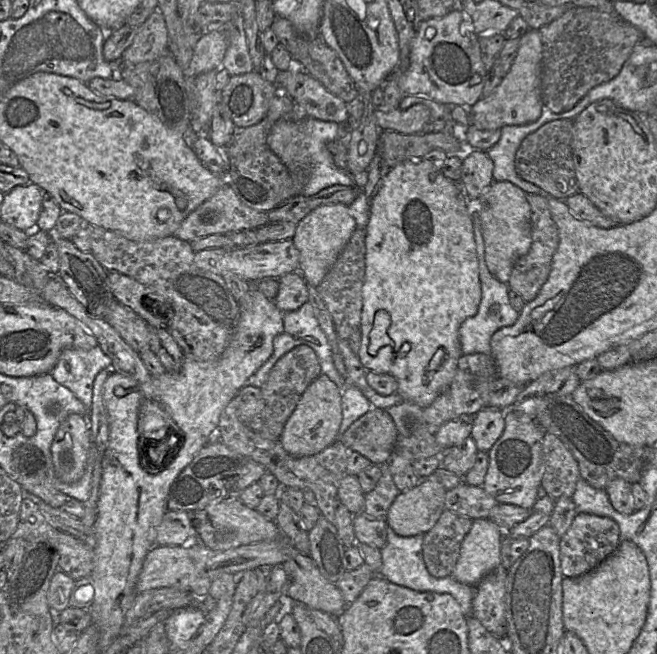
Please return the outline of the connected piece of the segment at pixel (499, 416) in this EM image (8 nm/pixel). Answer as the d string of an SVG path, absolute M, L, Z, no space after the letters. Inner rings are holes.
M485 407L474 416L470 436L475 440L478 451L488 452L504 431L504 415L499 408Z

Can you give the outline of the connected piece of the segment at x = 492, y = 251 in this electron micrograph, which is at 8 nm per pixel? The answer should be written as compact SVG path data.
M493 181L474 202L485 244L485 263L493 276L507 283L516 261L525 255L532 243L531 208L526 192L509 181Z

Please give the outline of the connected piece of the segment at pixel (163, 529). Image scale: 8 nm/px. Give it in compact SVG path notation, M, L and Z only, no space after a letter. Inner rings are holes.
M167 511L156 530L155 545L176 546L199 542L192 512Z

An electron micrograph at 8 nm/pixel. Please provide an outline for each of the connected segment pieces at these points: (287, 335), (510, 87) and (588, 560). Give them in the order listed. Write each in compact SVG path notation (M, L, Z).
M304 303L299 309L291 312L283 312L283 331L278 334L273 341L273 353L269 359L248 379L247 385L261 388L266 382L270 371L276 364L276 362L286 353L299 345L307 345L314 350L318 358L318 354L314 345L317 342L320 345L328 345L328 340L324 332L322 331L317 318L315 317L313 307L310 303Z
M529 29L519 38L519 48L510 70L487 97L481 97L469 109L469 123L479 130L496 130L510 125L526 125L539 119L542 99L543 45L539 30Z
M577 513L569 529L560 537L560 566L563 576L577 577L593 570L616 551L621 541L620 528L610 517Z

